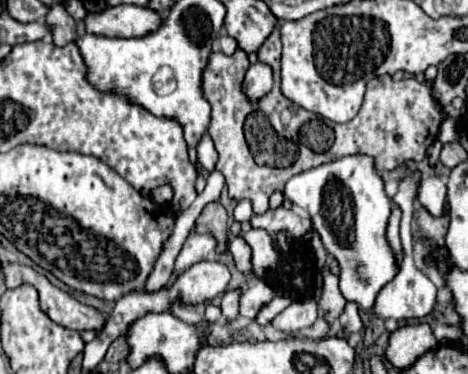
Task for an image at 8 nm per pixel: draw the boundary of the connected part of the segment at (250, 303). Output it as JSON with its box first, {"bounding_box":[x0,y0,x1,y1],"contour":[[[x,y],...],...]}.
{"bounding_box":[240,279,274,319],"contour":[[[264,279],[254,281],[254,283],[252,283],[252,289],[248,289],[248,291],[242,295],[240,315],[254,319],[256,313],[258,313],[266,303],[270,303],[272,297],[274,297],[274,287],[268,285],[268,281],[264,281]]]}

